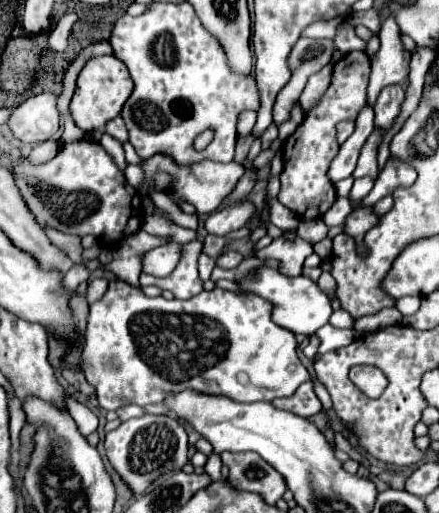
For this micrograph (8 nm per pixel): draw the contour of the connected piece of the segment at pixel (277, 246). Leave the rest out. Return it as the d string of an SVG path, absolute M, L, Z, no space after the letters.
M282 237L274 239L272 245L268 247L268 257L272 259L278 259L280 261L279 271L284 275L290 275L290 277L296 277L300 275L302 271L302 263L304 259L312 253L312 245L302 241L300 237L296 241L286 241Z

